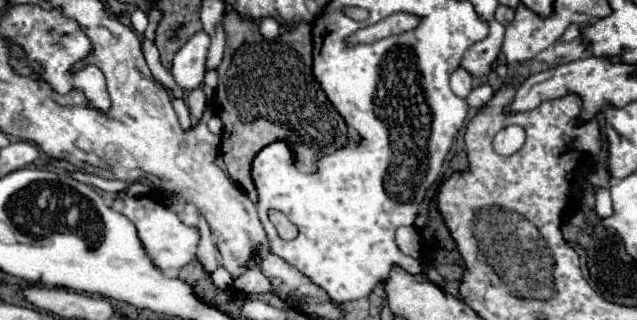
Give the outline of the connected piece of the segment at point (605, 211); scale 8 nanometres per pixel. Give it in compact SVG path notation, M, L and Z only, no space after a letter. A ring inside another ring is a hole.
M604 188L596 190L596 212L602 218L610 218L614 216L614 208L612 208L612 200L610 200L610 192Z

